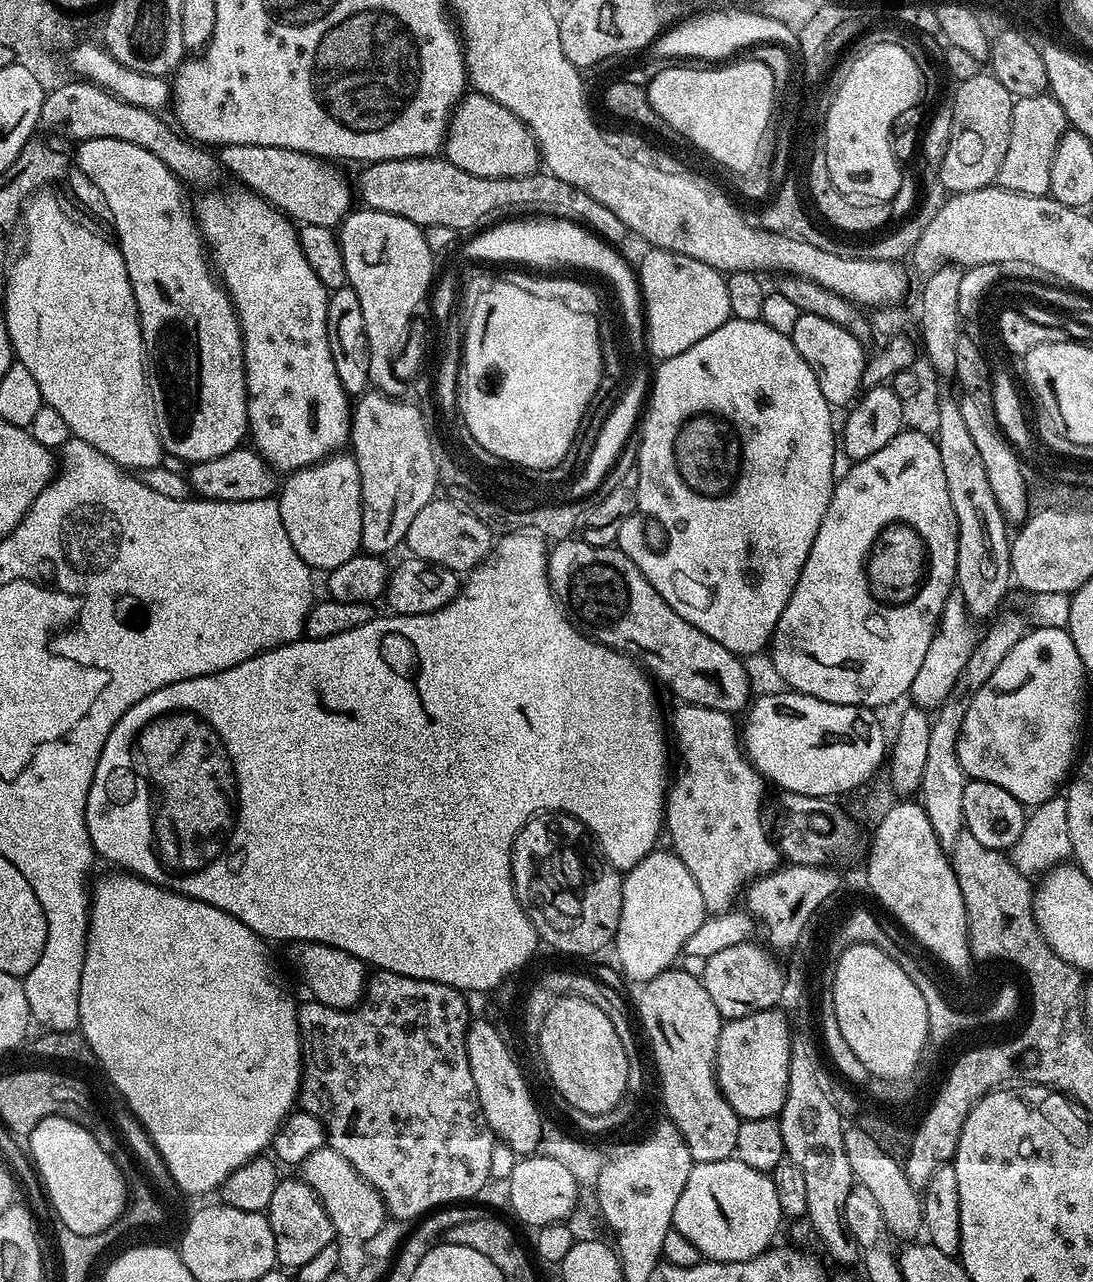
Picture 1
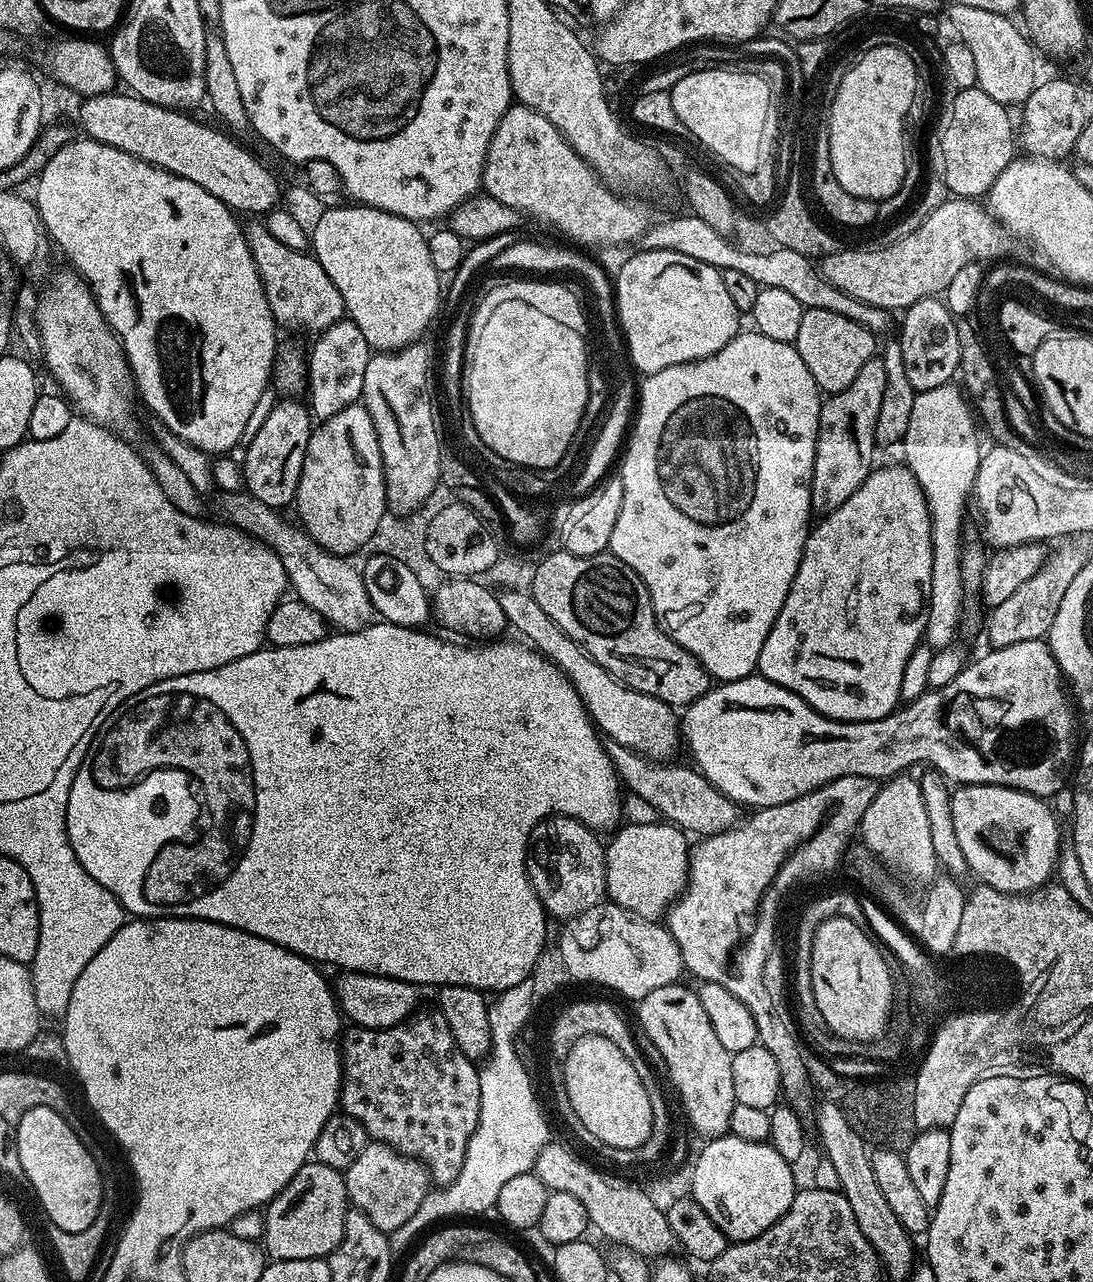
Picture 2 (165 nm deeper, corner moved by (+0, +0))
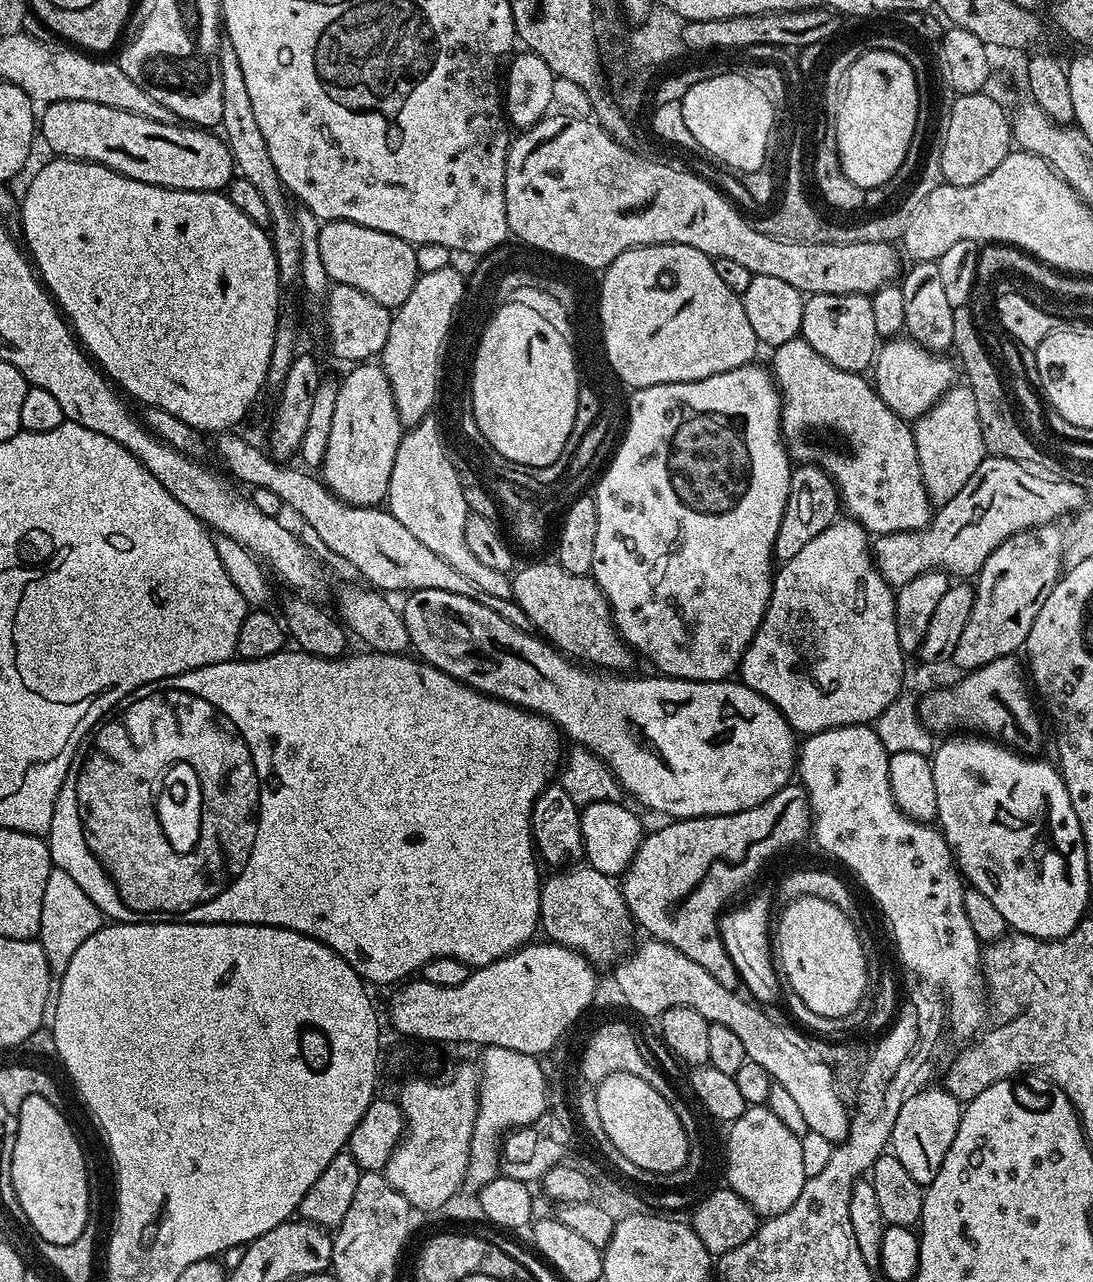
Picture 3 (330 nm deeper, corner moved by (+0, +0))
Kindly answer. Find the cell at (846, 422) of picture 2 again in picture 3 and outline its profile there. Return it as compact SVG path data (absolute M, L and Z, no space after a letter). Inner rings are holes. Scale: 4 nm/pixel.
M800 464L793 467L782 526L778 526L778 538L774 538L773 557L780 562L794 558L794 554L798 554L802 546L808 545L812 539L818 538L818 534L822 534L822 530L836 523L841 512L837 486L817 464Z

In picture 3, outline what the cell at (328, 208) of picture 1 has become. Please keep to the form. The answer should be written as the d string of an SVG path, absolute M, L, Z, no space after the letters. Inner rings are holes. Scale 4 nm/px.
M54 102L43 112L38 132L57 157L89 160L138 182L191 192L220 192L234 179L232 155L215 131L163 124L98 102Z

